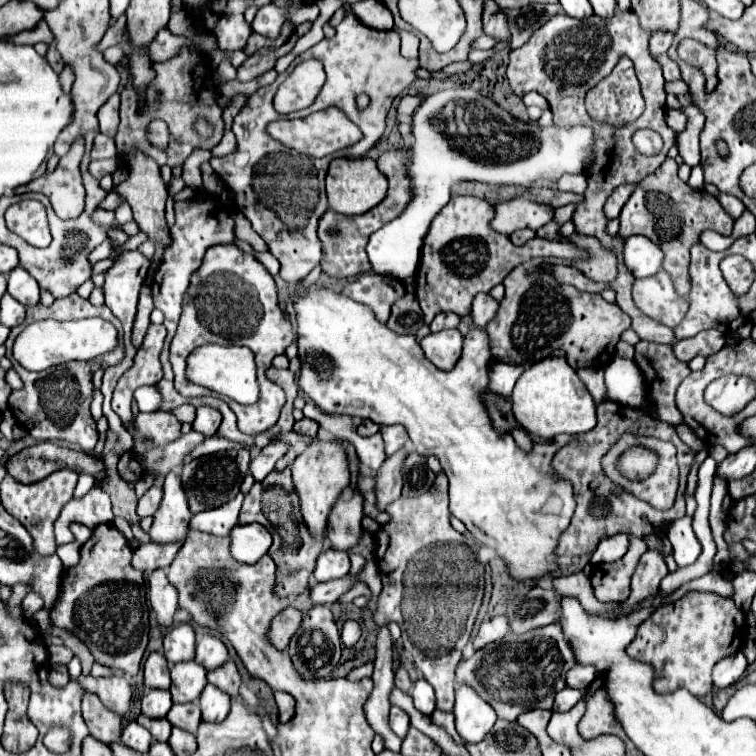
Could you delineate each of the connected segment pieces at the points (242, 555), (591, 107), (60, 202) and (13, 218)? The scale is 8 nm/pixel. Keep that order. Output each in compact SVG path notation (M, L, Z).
M258 522L234 526L230 532L230 552L238 562L254 564L272 544L272 534Z
M622 58L618 66L612 70L612 74L606 76L598 86L594 86L586 94L586 110L596 122L604 122L616 128L634 122L644 112L644 98L640 94L640 84L634 74L634 64L630 58Z
M76 138L70 152L60 158L54 172L42 176L15 189L15 194L39 192L48 196L58 218L76 218L84 208L84 186L80 178L80 160L84 154L84 138Z
M22 200L6 210L8 228L30 242L32 246L44 248L50 244L50 230L46 210L38 200Z

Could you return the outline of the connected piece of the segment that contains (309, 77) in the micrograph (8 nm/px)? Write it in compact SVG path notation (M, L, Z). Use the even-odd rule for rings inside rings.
M306 60L294 68L294 72L280 84L274 96L274 108L278 114L290 114L308 108L326 80L324 68L318 60Z

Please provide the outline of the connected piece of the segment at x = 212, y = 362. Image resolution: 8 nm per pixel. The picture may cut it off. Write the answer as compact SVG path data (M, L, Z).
M206 344L198 348L194 354L188 356L186 378L198 386L210 388L212 392L224 394L238 404L252 404L258 400L258 382L256 382L256 364L254 354L237 344L220 346L220 344Z

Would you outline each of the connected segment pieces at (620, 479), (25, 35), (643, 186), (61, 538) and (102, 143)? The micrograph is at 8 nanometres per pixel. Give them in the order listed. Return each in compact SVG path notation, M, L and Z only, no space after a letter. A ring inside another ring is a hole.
M627 432L606 452L606 456L602 456L602 468L604 468L604 474L606 474L612 482L616 482L618 488L622 488L622 490L626 490L626 492L630 492L630 494L634 494L638 500L644 500L644 502L648 502L648 504L654 506L654 508L668 510L668 508L674 504L674 498L676 498L676 490L678 490L679 484L679 467L676 453L676 448L671 442ZM628 446L648 446L648 448L652 448L652 450L658 452L660 462L658 462L658 466L656 466L656 470L654 470L654 474L652 474L650 478L630 482L628 478L624 478L624 476L618 472L618 468L616 468L616 458L618 458Z
M40 20L40 24L36 24L36 28L32 28L28 32L20 32L16 36L6 36L6 40L12 40L14 44L30 44L30 46L34 46L36 42L54 44L54 34L48 30L48 24L44 20Z
M666 158L654 174L646 176L640 184L636 184L632 196L628 198L628 202L620 212L618 236L628 238L632 234L642 234L650 238L664 252L662 268L672 276L674 288L690 290L688 280L690 248L698 244L700 234L704 230L714 230L722 236L730 236L732 224L734 220L724 212L720 202L712 194L704 190L694 190L686 182L682 182L676 174L674 158Z
M94 486L86 496L78 498L78 500L70 500L62 508L62 512L54 523L57 546L75 540L69 529L70 522L80 522L94 530L102 522L106 522L106 524L112 522L112 518L114 516L112 516L112 504L110 504L108 494L100 486Z
M98 134L94 138L94 146L92 146L92 160L102 160L102 158L116 158L116 146L114 146L114 140L104 136L104 134Z

